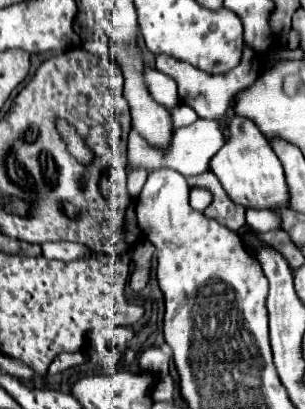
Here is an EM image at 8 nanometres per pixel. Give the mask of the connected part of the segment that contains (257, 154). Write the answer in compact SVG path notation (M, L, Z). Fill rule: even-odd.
M243 117L231 119L231 139L211 159L211 171L221 181L229 199L237 201L237 205L271 211L289 207L289 187L279 157L271 149L269 141L265 141L261 131L257 131L257 127Z

